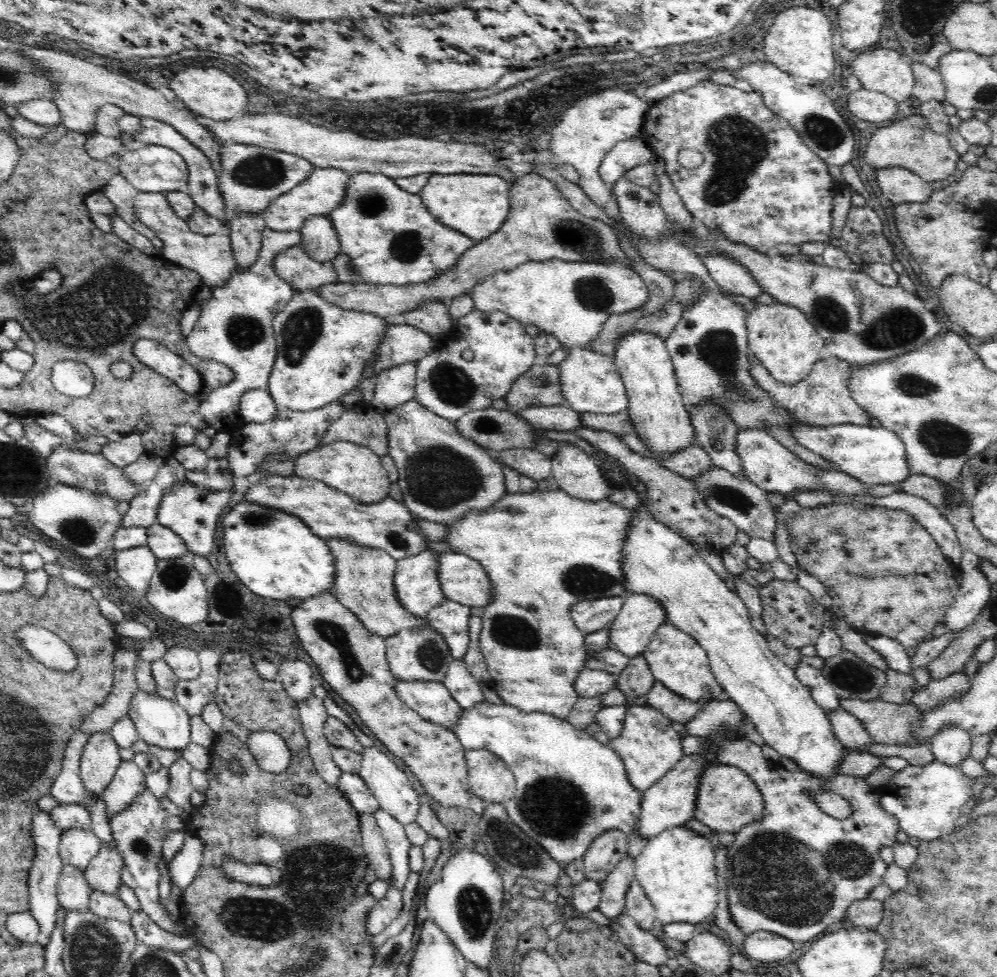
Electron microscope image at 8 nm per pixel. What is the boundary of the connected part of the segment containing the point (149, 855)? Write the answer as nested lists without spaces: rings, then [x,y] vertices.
[[[148,790],[140,792],[136,796],[136,802],[114,816],[110,822],[113,836],[113,846],[120,853],[124,862],[122,868],[121,882],[130,888],[138,898],[141,910],[148,915],[150,920],[158,923],[161,928],[175,932],[175,934],[186,934],[183,925],[175,928],[171,916],[159,903],[159,886],[162,880],[160,864],[163,864],[163,846],[170,834],[189,832],[186,822],[180,816],[173,815],[164,810],[161,802]]]

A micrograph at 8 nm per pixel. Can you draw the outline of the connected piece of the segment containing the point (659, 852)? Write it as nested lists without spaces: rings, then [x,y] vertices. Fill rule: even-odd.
[[[686,825],[675,826],[646,842],[642,852],[635,858],[635,880],[646,892],[655,909],[657,919],[664,925],[670,923],[700,924],[706,920],[706,916],[714,914],[719,904],[720,887],[715,863],[715,846],[708,837]]]

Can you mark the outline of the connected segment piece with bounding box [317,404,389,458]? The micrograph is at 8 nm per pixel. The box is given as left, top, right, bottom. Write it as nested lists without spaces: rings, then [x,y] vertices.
[[[360,404],[329,425],[317,448],[344,440],[370,448],[382,458],[389,455],[388,430],[382,413]]]

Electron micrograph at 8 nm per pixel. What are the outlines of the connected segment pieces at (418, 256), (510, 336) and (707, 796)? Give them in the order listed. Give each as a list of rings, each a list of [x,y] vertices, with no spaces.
[[[362,172],[352,176],[348,184],[348,196],[335,212],[330,215],[334,229],[339,236],[340,252],[349,258],[348,268],[353,272],[356,283],[398,284],[423,283],[434,279],[451,267],[476,241],[440,224],[426,211],[418,194],[406,192],[392,178],[382,174]]]
[[[472,310],[456,321],[455,328],[438,341],[437,348],[415,363],[415,400],[452,422],[503,399],[515,380],[536,364],[538,357],[533,338],[524,325],[503,312]]]
[[[710,763],[701,768],[697,784],[696,806],[693,819],[702,822],[712,831],[737,833],[744,824],[756,820],[764,803],[758,787],[739,768]]]

